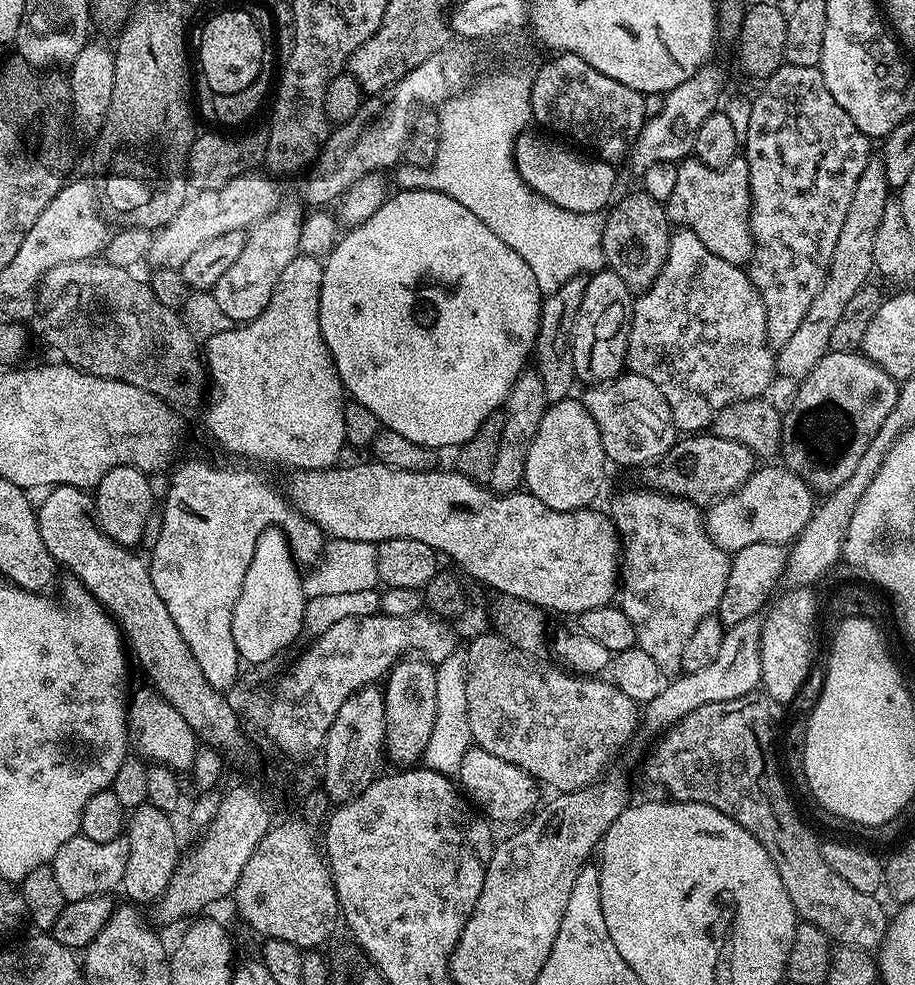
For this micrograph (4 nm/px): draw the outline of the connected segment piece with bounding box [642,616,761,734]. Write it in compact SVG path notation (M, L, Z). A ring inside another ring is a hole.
M751 616L742 622L731 625L725 631L724 637L722 638L722 647L718 649L718 654L714 657L714 662L710 662L710 666L705 666L703 670L684 672L675 678L669 679L668 684L662 690L662 694L658 694L658 698L654 698L648 704L643 705L642 712L644 712L644 720L642 716L642 728L645 728L648 732L663 734L673 724L678 723L679 720L684 718L686 714L698 710L698 706L706 706L710 702L724 702L730 698L740 698L755 693L761 687L760 625L761 621L756 616Z

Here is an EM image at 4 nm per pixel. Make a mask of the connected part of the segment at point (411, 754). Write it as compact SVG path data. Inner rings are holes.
M401 658L387 673L388 685L383 685L384 693L384 737L382 748L396 766L412 766L423 757L426 742L434 730L436 717L436 694L438 672L427 659L407 660Z

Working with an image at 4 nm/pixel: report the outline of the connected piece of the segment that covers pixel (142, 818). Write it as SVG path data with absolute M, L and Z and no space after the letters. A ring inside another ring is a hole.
M145 802L138 808L131 809L126 820L126 870L122 881L122 892L125 892L137 905L144 904L148 899L159 897L163 887L168 883L178 863L176 852L176 832L172 829L173 817L163 810Z

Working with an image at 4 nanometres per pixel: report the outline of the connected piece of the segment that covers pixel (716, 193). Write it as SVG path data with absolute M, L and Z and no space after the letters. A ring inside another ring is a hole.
M685 158L676 164L676 177L674 190L666 201L666 216L673 225L683 226L687 231L693 232L718 258L740 262L745 259L746 252L740 247L746 244L746 217L750 211L750 197L748 195L748 164L743 158L731 160L725 168L711 168L695 158Z

